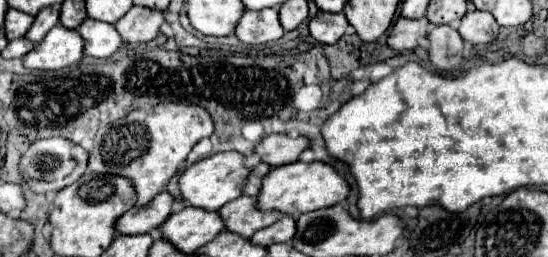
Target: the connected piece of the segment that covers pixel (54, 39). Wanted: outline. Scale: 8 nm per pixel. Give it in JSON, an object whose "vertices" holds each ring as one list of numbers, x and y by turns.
{"vertices":[[55,26,43,42,23,58,25,68,57,72,77,64,83,58,83,38,77,30]]}

